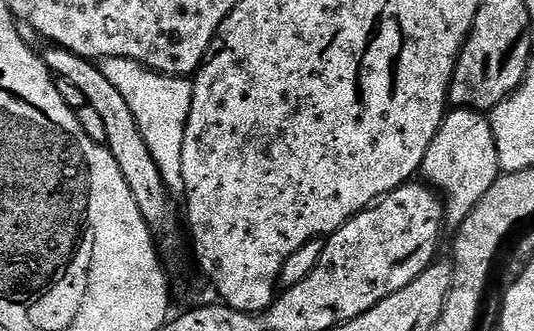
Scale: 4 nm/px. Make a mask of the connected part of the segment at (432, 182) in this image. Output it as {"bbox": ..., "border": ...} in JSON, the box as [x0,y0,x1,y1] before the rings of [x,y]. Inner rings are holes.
{"bbox":[420,108,501,228],"border":[[[463,108],[453,109],[445,117],[420,165],[423,181],[442,199],[447,225],[452,228],[464,223],[501,173],[491,121],[479,110]]]}

